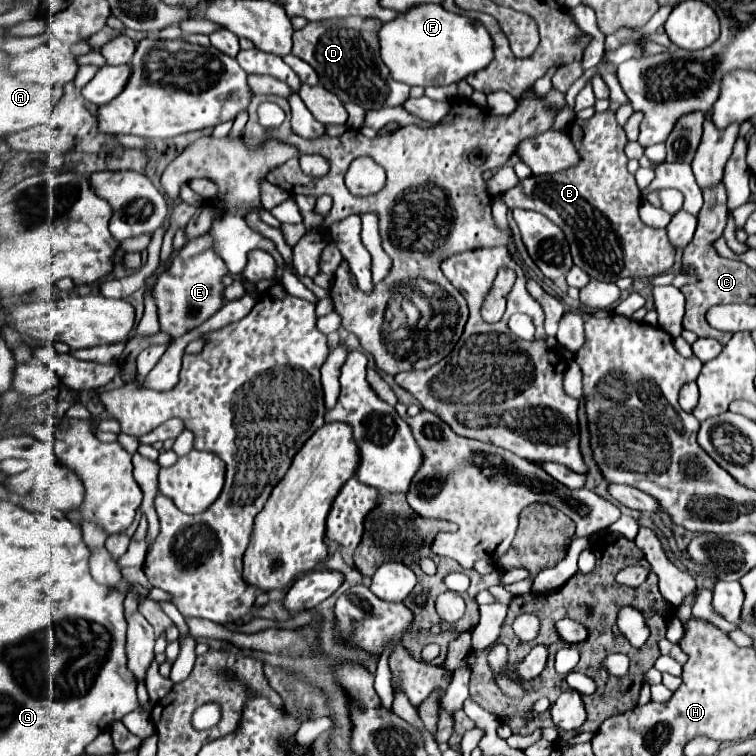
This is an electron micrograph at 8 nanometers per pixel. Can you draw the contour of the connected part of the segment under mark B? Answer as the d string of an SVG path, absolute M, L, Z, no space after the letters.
M612 111L596 113L594 117L582 121L576 119L570 125L568 131L572 143L576 145L578 153L582 155L582 161L566 171L554 173L554 175L534 175L530 179L520 181L514 189L502 193L502 199L510 209L520 207L520 209L532 209L542 215L546 215L552 223L556 223L564 233L570 243L572 259L574 265L584 269L592 279L598 281L618 281L620 277L652 277L666 273L672 263L674 263L674 253L676 249L672 247L666 229L654 229L648 227L640 221L638 217L638 207L642 201L640 189L636 185L634 175L628 173L626 169L626 155L624 155L624 145L628 143L624 129L616 123L616 117Z

